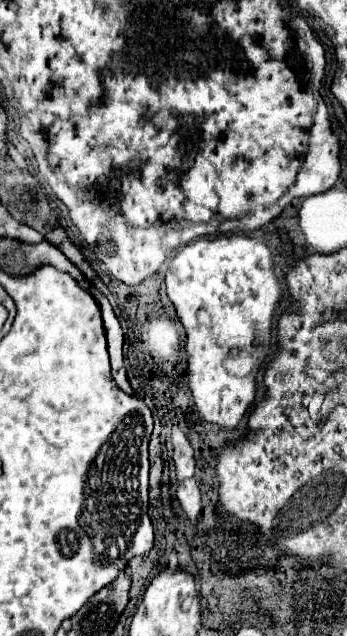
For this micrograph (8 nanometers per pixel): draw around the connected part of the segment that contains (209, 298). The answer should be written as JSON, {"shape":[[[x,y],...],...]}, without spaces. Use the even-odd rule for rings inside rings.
{"shape":[[[217,236],[217,238],[199,238],[195,242],[189,242],[185,248],[177,252],[177,256],[171,260],[167,276],[167,296],[173,302],[179,320],[185,326],[187,332],[187,344],[185,352],[189,354],[189,388],[193,392],[195,406],[203,420],[235,428],[237,422],[245,416],[249,410],[253,398],[255,398],[255,378],[253,376],[233,376],[223,366],[223,358],[229,352],[239,350],[251,350],[256,348],[257,336],[269,332],[271,318],[275,312],[277,302],[281,300],[281,288],[277,282],[277,276],[273,272],[273,262],[269,248],[253,238],[247,236]]]}

